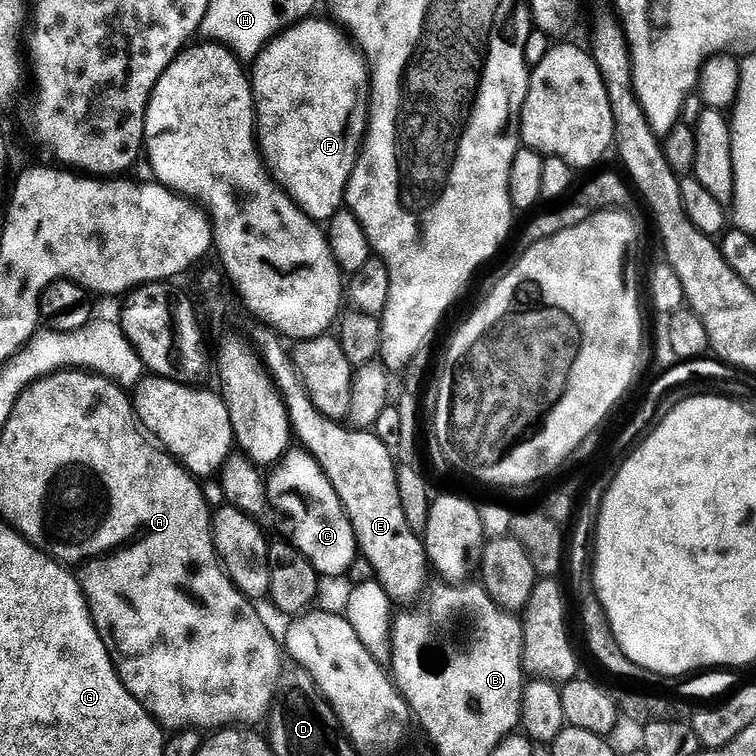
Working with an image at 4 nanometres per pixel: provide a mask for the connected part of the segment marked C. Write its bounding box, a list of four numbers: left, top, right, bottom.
[267,448,358,578]

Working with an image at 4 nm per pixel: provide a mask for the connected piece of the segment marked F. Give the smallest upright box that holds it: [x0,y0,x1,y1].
[250,18,370,222]

